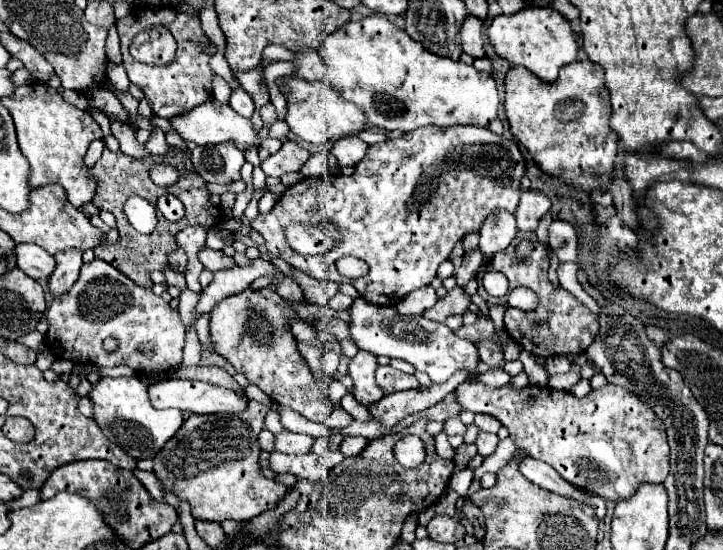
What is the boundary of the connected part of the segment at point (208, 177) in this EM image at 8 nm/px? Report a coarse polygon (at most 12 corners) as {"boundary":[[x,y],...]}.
{"boundary":[[231,142],[195,146],[191,162],[205,182],[241,178],[245,156]]}

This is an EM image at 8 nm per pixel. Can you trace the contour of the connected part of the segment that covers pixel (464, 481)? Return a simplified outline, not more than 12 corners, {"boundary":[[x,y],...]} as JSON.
{"boundary":[[461,470],[451,478],[449,488],[459,496],[469,490],[473,472]]}

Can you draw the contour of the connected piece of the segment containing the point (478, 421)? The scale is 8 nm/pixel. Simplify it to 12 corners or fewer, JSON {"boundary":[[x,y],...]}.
{"boundary":[[477,414],[474,424],[483,432],[499,432],[501,422]]}

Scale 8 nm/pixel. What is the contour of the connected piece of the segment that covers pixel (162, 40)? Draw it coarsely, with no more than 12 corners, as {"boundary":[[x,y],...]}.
{"boundary":[[165,26],[143,30],[131,40],[135,60],[167,66],[175,38]]}

